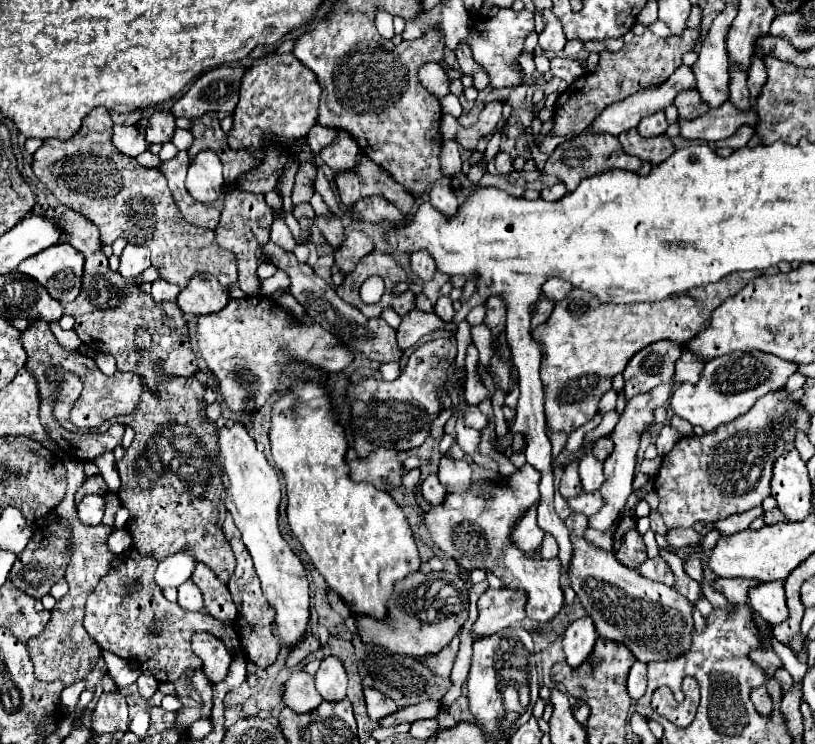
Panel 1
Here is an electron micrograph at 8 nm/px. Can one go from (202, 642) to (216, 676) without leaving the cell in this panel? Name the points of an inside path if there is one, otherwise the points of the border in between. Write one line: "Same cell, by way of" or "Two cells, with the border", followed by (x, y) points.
Same cell, by way of (211, 660)

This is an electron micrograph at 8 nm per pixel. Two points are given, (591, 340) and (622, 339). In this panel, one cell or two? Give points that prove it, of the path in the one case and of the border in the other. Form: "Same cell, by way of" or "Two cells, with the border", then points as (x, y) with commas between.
Same cell, by way of (619, 344)

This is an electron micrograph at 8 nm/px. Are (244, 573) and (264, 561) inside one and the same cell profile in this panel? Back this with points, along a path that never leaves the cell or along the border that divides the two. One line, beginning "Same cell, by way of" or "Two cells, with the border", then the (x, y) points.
Two cells, with the border (232, 517), (242, 535), (245, 547), (247, 547), (251, 554), (256, 574), (261, 582), (264, 598), (270, 603), (272, 610), (274, 610), (274, 619)

